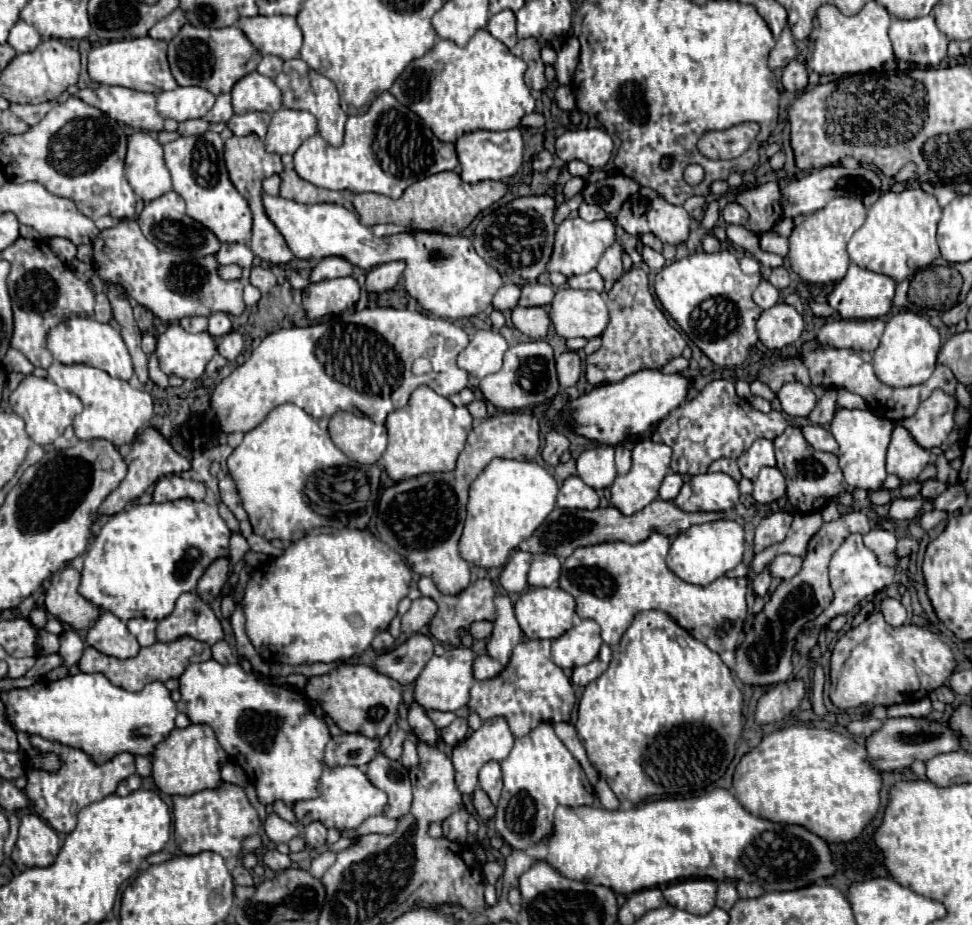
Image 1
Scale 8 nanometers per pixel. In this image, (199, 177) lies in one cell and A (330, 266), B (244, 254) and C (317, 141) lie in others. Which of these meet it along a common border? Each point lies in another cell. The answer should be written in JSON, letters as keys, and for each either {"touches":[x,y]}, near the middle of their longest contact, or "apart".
{"A":"apart","B":{"touches":[235,242]},"C":"apart"}

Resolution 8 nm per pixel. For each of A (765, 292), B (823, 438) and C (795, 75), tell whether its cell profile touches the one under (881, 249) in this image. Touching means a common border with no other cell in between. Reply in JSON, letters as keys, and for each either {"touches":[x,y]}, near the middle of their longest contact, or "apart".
{"A":"apart","B":"apart","C":"apart"}

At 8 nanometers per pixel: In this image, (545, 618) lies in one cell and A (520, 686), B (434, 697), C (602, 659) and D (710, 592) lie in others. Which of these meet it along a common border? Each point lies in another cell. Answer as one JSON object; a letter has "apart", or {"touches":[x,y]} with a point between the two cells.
{"A":{"touches":[538,639]},"B":"apart","C":"apart","D":{"touches":[572,596]}}

